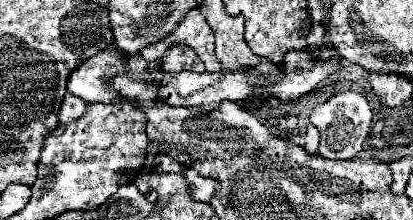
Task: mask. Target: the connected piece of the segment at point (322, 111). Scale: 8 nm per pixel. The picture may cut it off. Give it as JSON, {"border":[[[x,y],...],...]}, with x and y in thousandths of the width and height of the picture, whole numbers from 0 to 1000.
{"border":[[[850,409],[821,418],[806,445],[797,445],[792,464],[768,473],[758,518],[753,518],[753,564],[777,609],[772,700],[782,718],[797,718],[797,727],[850,727],[850,718],[860,718],[879,682],[884,636],[898,600],[898,555],[903,555],[898,536],[903,536],[903,509],[898,509],[893,464],[874,427],[850,418]]]}

